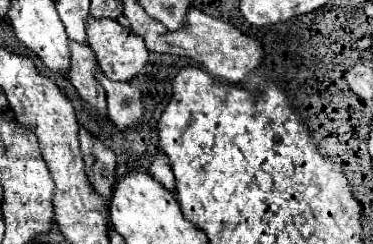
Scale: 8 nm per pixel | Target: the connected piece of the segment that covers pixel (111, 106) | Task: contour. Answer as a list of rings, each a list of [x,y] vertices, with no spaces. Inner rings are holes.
[[[101,72],[97,74],[97,78],[107,90],[107,112],[111,120],[117,124],[117,128],[119,130],[139,128],[139,122],[143,118],[143,104],[139,90],[129,84],[109,82]]]

